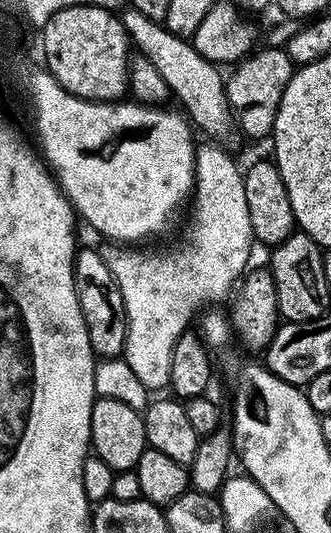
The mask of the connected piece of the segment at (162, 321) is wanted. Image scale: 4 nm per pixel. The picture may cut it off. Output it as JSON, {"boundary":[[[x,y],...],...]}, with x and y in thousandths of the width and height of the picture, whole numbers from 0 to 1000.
{"boundary":[[[598,268],[583,287],[583,400],[571,405],[571,450],[553,452],[547,465],[505,477],[447,473],[438,462],[329,462],[311,473],[323,499],[360,537],[360,552],[372,552],[384,597],[384,642],[372,674],[408,694],[411,707],[447,732],[511,728],[517,657],[529,657],[529,642],[574,614],[571,598],[601,578],[653,572],[644,570],[653,563],[674,561],[680,553],[689,557],[707,546],[710,535],[755,501],[752,471],[770,465],[731,310],[704,302],[686,280],[656,272],[665,268],[619,268],[631,270]]]}

